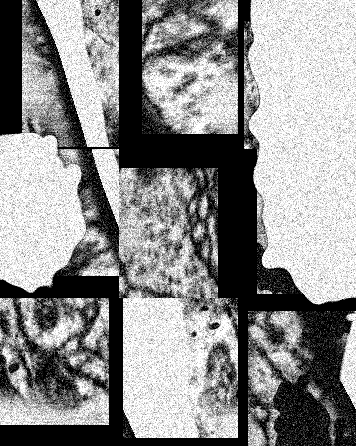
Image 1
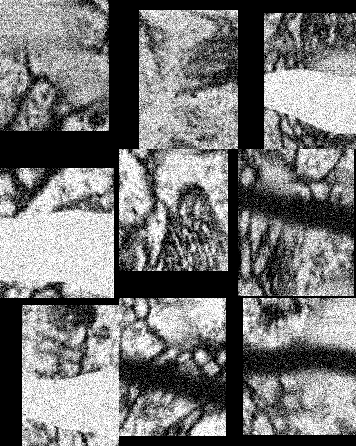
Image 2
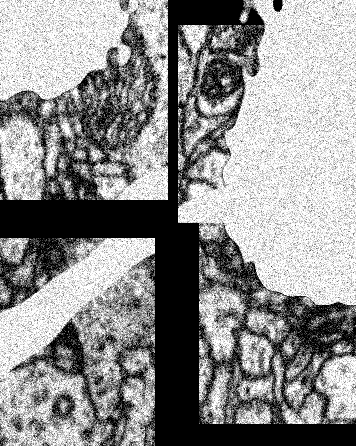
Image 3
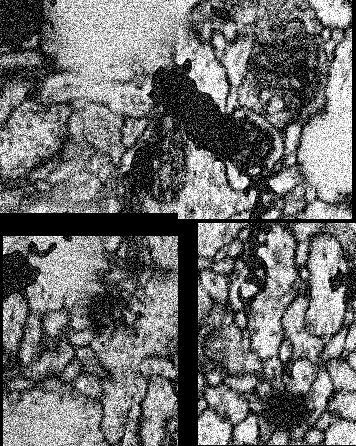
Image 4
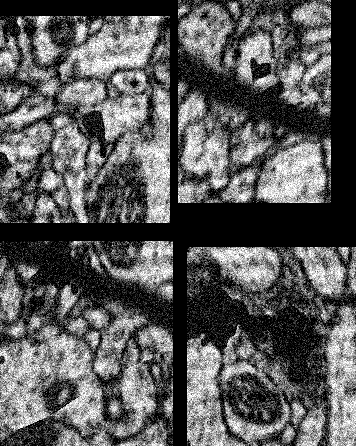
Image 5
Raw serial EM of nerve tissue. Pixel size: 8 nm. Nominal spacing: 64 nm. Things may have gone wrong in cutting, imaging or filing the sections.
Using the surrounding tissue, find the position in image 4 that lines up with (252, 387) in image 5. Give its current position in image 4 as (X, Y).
(250, 127)

